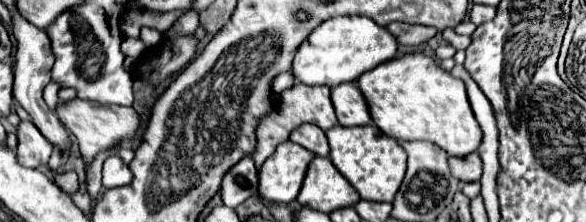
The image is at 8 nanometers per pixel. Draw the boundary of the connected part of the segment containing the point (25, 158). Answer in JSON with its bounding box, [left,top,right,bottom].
[18,121,52,167]

